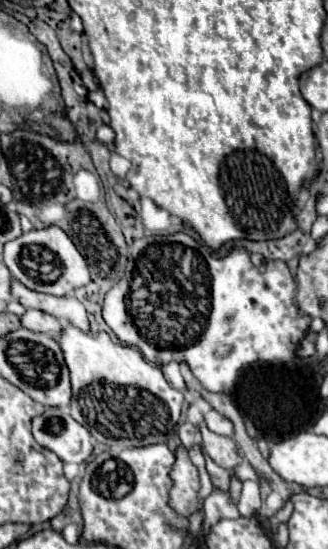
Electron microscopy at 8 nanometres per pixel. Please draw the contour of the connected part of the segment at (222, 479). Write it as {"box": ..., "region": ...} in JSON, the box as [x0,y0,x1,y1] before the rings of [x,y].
{"box":[207,457,229,491],"region":[[[207,457],[207,471],[211,475],[211,481],[213,481],[215,489],[219,489],[219,491],[227,491],[229,489],[229,471],[221,469],[219,465],[215,465],[209,457]]]}

